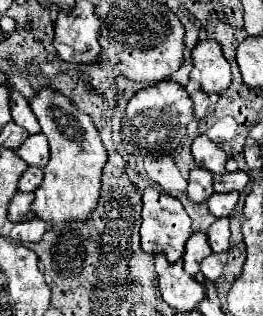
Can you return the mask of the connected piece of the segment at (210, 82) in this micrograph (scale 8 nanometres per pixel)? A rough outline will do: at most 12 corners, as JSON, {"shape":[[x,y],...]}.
{"shape":[[215,39],[195,45],[191,79],[205,93],[231,85],[231,67]]}

